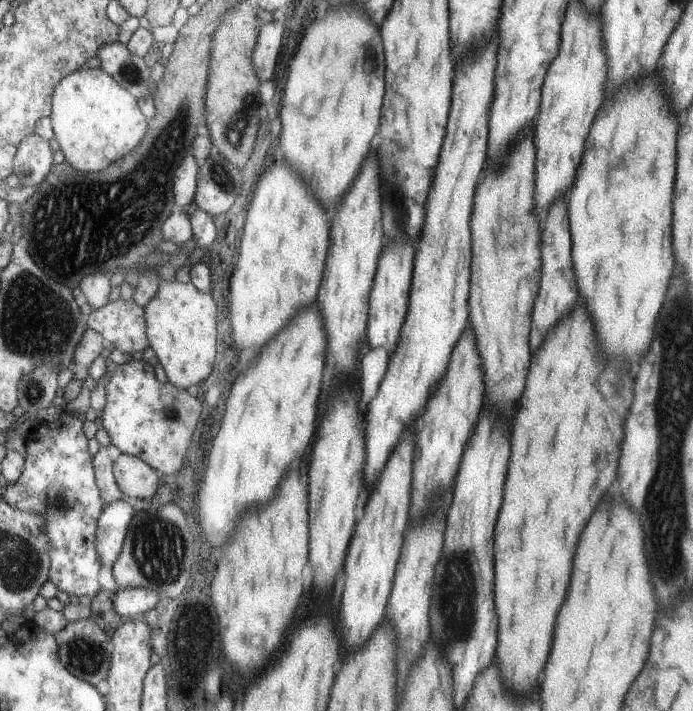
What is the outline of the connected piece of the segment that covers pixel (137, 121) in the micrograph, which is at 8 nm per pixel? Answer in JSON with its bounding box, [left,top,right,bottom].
[51,66,149,172]

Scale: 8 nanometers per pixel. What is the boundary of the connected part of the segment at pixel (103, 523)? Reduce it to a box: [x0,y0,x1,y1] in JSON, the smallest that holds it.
[96,497,135,568]

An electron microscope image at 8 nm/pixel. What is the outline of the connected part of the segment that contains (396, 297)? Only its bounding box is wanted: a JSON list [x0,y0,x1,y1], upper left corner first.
[367,240,414,353]

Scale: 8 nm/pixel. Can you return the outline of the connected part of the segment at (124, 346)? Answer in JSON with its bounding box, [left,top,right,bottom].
[88,299,150,354]

